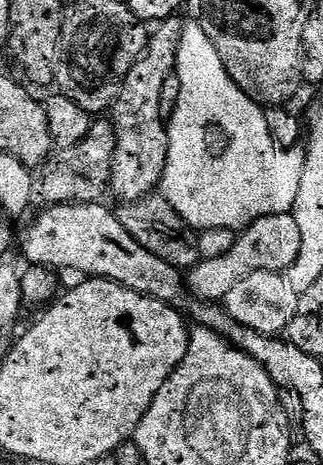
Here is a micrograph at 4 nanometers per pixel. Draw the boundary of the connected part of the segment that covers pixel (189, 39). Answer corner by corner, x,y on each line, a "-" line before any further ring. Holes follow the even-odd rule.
184,21
175,70
181,80
181,96
167,126
167,163
161,183
161,193
168,204
196,231
225,228
242,232
262,215
288,213
295,204
298,173
294,169
291,171
286,160
279,155
282,154
280,147
275,145
269,124
265,124
264,107
241,92
235,81
227,77
225,64
221,64
221,56
217,56
217,48
213,48
209,36
205,36
193,21
-
215,74
221,79
219,86
215,86
-
202,110
207,110
204,122

